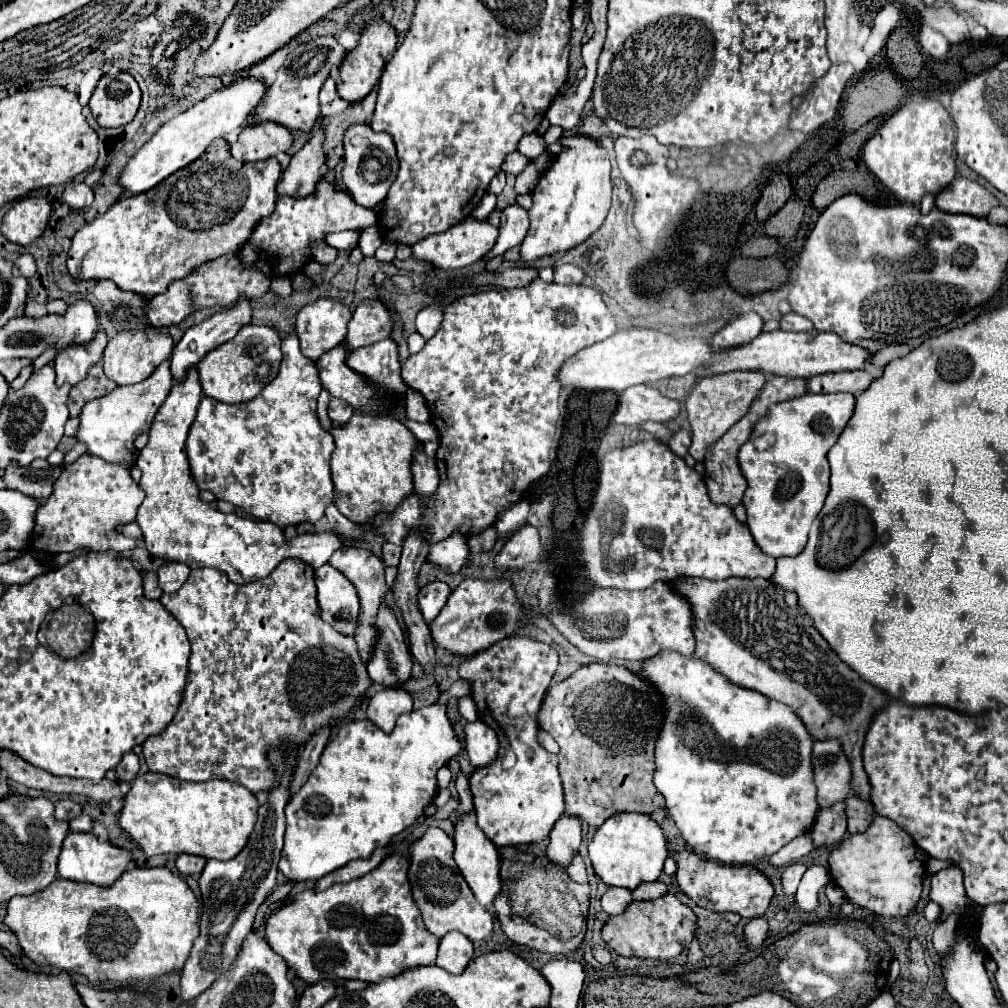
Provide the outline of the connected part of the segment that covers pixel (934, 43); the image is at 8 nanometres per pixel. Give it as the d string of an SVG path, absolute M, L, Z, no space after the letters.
M932 27L920 29L920 45L932 55L932 57L944 57L948 51L948 41L942 33L938 33Z

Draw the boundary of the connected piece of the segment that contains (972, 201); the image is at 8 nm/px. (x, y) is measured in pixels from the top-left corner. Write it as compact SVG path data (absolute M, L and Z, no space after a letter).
M958 177L946 189L936 195L936 207L946 213L966 213L986 217L990 207L996 207L998 199L992 197L978 183Z

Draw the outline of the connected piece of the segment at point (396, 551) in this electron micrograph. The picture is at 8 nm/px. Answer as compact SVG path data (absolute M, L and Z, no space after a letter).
M384 543L382 546L382 558L387 566L398 567L401 553L401 546L392 545L392 543Z

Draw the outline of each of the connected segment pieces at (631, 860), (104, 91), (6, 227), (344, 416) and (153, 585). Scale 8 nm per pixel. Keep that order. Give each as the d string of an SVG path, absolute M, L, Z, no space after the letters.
M616 813L608 817L594 833L588 845L592 867L596 875L610 887L636 889L640 883L656 881L668 857L668 837L662 827L644 813Z
M126 71L116 77L102 75L90 99L90 111L100 127L120 127L130 123L138 107L140 87Z
M24 197L4 215L2 235L22 247L34 243L48 227L52 205L46 197Z
M330 399L330 405L328 405L328 415L334 423L338 425L344 425L350 421L350 417L354 415L354 409L346 403L346 401L340 401L340 399Z
M144 573L144 593L148 599L158 599L162 595L162 589L158 587L156 573Z

